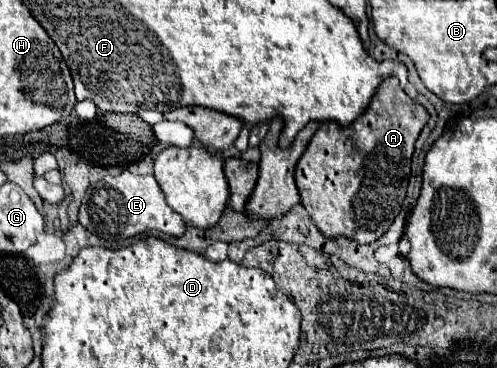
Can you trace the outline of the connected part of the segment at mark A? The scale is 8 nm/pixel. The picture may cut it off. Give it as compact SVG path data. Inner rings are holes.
M389 76L377 88L367 110L353 124L341 126L337 122L323 122L319 126L295 168L295 182L301 192L301 204L325 236L345 236L357 240L359 244L371 244L387 232L387 228L401 210L405 190L409 184L415 142L427 122L429 112L405 94L397 78Z

